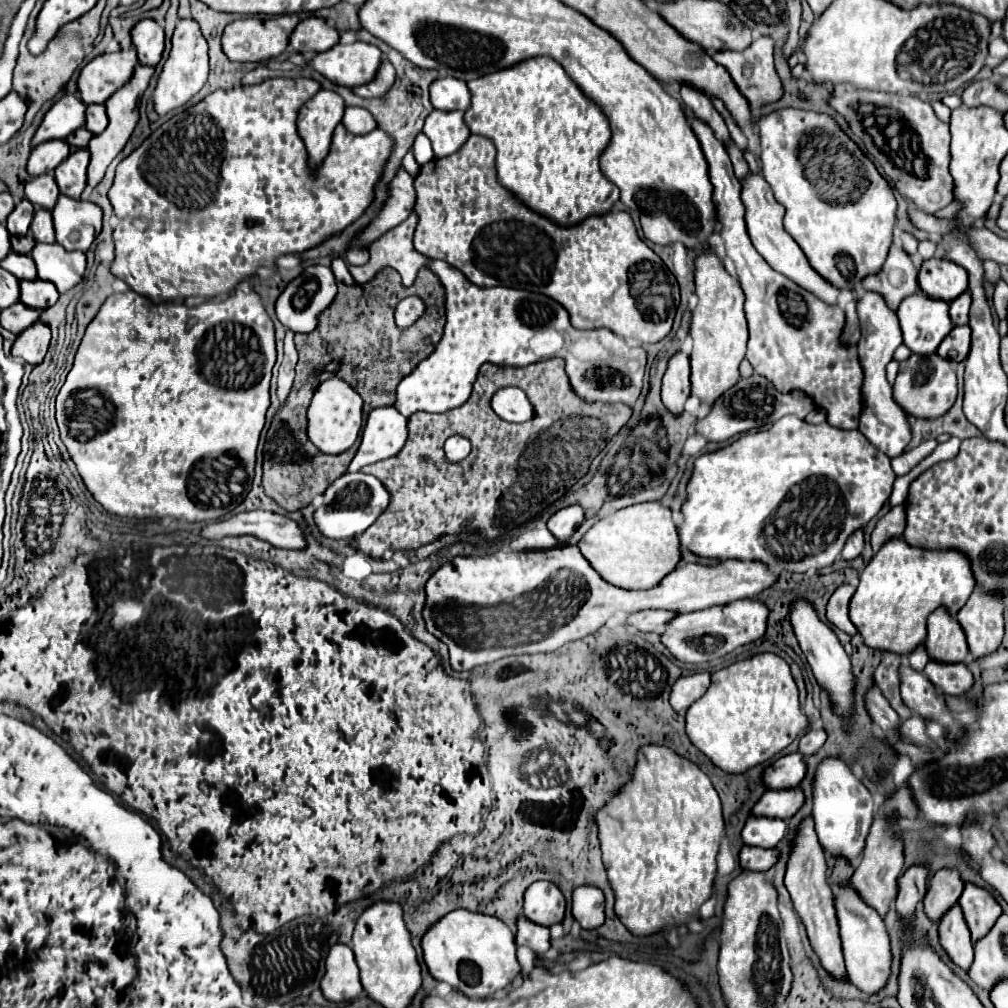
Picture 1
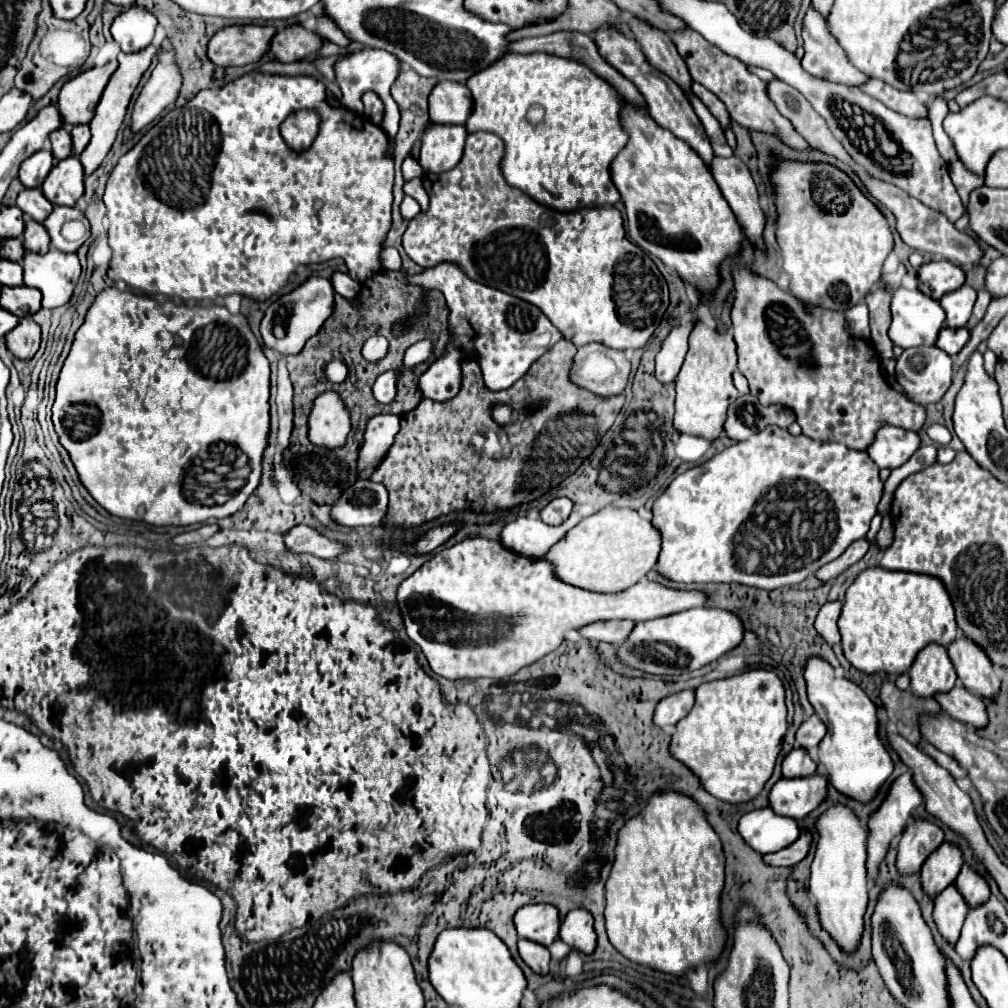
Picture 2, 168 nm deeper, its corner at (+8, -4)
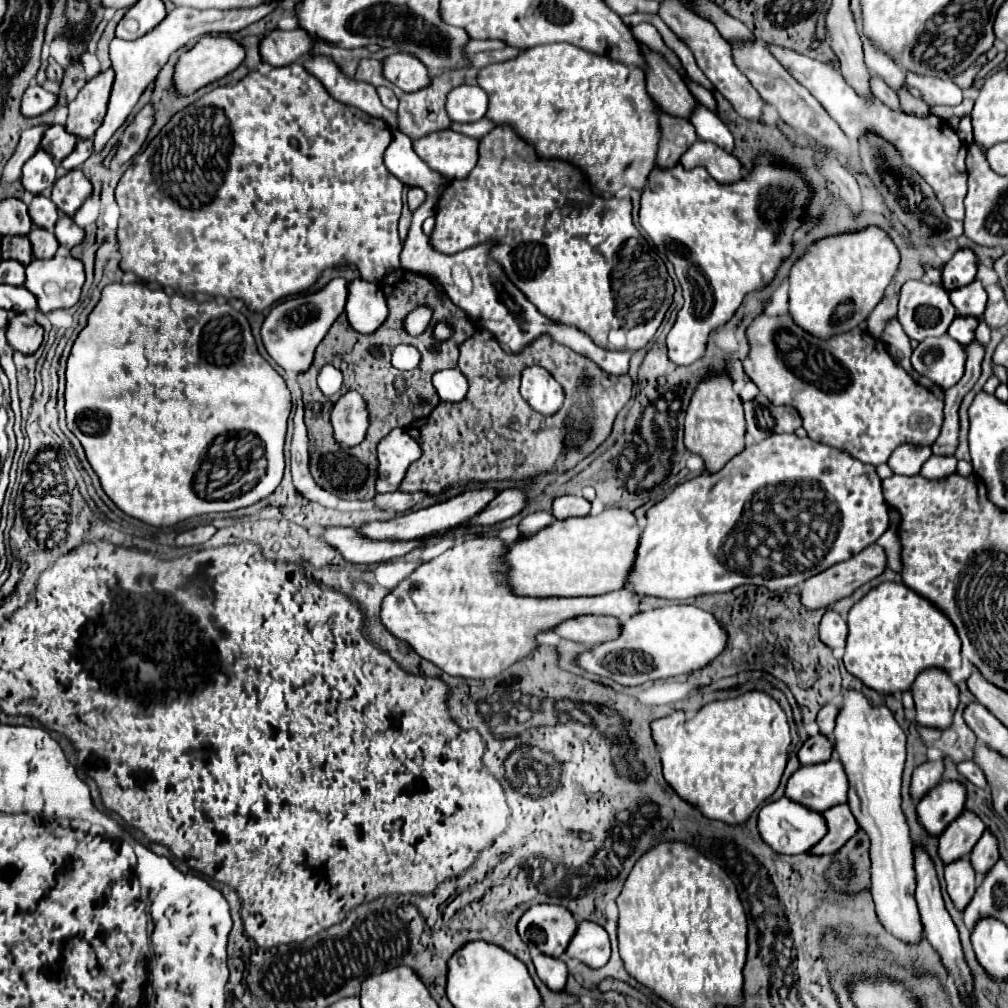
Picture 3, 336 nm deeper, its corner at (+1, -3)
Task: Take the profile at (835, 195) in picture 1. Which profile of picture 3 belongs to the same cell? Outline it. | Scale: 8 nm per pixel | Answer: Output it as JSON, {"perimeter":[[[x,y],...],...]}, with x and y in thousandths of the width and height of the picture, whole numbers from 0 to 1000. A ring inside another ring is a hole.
{"perimeter":[[[869,224],[851,232],[833,232],[806,242],[784,268],[786,317],[815,337],[851,325],[875,298],[877,288],[889,272],[891,260],[893,252],[887,240]]]}

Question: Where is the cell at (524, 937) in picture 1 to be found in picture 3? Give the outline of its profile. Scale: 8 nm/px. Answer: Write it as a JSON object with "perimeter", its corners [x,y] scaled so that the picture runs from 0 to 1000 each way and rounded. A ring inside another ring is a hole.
{"perimeter":[[[530,946],[530,958],[534,968],[540,972],[540,976],[550,982],[550,984],[558,984],[562,978],[562,970],[563,970],[563,960],[558,952],[546,952],[546,948],[538,948],[538,946]]]}

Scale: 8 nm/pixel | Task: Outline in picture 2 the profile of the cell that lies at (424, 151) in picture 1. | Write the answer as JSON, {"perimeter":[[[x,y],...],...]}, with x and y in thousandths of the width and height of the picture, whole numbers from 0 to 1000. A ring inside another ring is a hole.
{"perimeter":[[[406,152],[406,154],[404,154],[404,160],[400,160],[400,176],[402,176],[402,180],[408,180],[408,178],[412,178],[412,176],[416,176],[416,174],[420,174],[420,166],[418,166],[416,160]]]}

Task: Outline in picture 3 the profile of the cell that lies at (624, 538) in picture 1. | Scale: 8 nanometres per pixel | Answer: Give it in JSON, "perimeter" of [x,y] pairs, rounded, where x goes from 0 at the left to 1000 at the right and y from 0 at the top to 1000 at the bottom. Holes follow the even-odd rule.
{"perimeter":[[[601,504],[593,512],[577,512],[563,516],[550,516],[546,522],[528,532],[514,532],[506,538],[500,558],[504,562],[504,581],[512,591],[589,591],[619,583],[621,567],[629,558],[629,544],[633,544],[635,524],[627,508],[617,504]]]}

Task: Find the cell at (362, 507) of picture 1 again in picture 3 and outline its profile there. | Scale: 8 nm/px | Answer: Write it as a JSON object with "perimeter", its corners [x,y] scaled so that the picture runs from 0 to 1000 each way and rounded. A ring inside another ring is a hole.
{"perimeter":[[[395,486],[395,488],[387,488],[387,490],[383,490],[383,492],[375,492],[375,490],[373,490],[371,498],[373,498],[375,506],[385,506],[385,504],[389,504],[389,506],[393,506],[393,508],[403,508],[403,506],[407,506],[411,500],[415,500],[421,492],[423,492],[423,488],[403,490],[403,488],[397,488],[397,486]]]}

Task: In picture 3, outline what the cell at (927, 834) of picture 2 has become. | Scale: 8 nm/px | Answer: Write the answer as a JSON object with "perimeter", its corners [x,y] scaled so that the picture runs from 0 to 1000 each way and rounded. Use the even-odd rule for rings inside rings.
{"perimeter":[[[935,774],[913,794],[911,812],[923,827],[933,829],[942,813],[956,804],[956,796],[958,780],[950,774]]]}

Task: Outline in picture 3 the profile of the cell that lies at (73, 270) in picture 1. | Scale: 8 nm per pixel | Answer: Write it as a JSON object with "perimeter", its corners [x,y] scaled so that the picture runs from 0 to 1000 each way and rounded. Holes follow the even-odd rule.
{"perimeter":[[[71,254],[32,258],[26,264],[24,286],[34,292],[40,310],[71,306],[79,296],[81,282],[83,264]]]}

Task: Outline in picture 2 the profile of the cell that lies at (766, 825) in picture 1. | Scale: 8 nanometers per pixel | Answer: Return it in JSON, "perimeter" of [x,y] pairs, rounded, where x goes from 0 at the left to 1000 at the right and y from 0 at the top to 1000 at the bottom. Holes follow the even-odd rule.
{"perimeter":[[[763,801],[749,803],[735,811],[733,826],[745,842],[751,846],[769,846],[793,830],[791,814],[785,811],[773,811]]]}

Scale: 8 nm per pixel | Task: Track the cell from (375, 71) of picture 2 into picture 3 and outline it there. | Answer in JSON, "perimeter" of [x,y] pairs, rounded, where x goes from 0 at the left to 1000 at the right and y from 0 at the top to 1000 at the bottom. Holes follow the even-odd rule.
{"perimeter":[[[389,54],[381,60],[381,77],[401,91],[413,91],[427,85],[425,67],[409,54]]]}

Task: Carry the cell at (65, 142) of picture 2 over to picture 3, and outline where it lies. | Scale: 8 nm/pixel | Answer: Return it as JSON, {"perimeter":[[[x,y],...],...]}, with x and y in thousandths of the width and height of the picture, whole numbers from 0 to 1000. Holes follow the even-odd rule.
{"perimeter":[[[54,123],[44,131],[44,137],[40,141],[40,147],[46,149],[48,153],[52,153],[52,157],[56,161],[62,161],[75,145],[75,135],[71,135],[69,131],[63,129],[63,125]]]}

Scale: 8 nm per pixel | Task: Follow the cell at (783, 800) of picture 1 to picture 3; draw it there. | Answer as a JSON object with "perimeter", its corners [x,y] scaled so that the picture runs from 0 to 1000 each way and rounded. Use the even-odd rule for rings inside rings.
{"perimeter":[[[823,752],[815,758],[794,760],[782,774],[780,790],[808,806],[817,806],[841,794],[841,772],[837,760]]]}

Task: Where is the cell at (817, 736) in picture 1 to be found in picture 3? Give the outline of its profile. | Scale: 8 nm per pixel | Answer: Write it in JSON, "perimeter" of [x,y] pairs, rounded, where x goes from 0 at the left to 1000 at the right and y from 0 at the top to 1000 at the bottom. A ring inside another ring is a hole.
{"perimeter":[[[819,698],[813,706],[812,706],[812,720],[813,720],[813,726],[821,732],[825,732],[825,726],[827,726],[827,716],[829,716],[829,710],[833,706],[833,700],[827,700],[827,698]]]}

